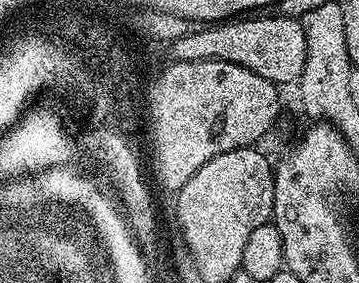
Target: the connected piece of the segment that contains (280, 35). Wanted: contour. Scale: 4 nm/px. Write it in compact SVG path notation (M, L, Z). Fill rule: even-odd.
M238 16L233 20L208 24L191 29L190 34L172 43L173 57L180 62L192 60L224 60L228 64L240 64L256 76L275 84L297 83L306 58L305 34L301 21L294 18L258 18L262 16Z

